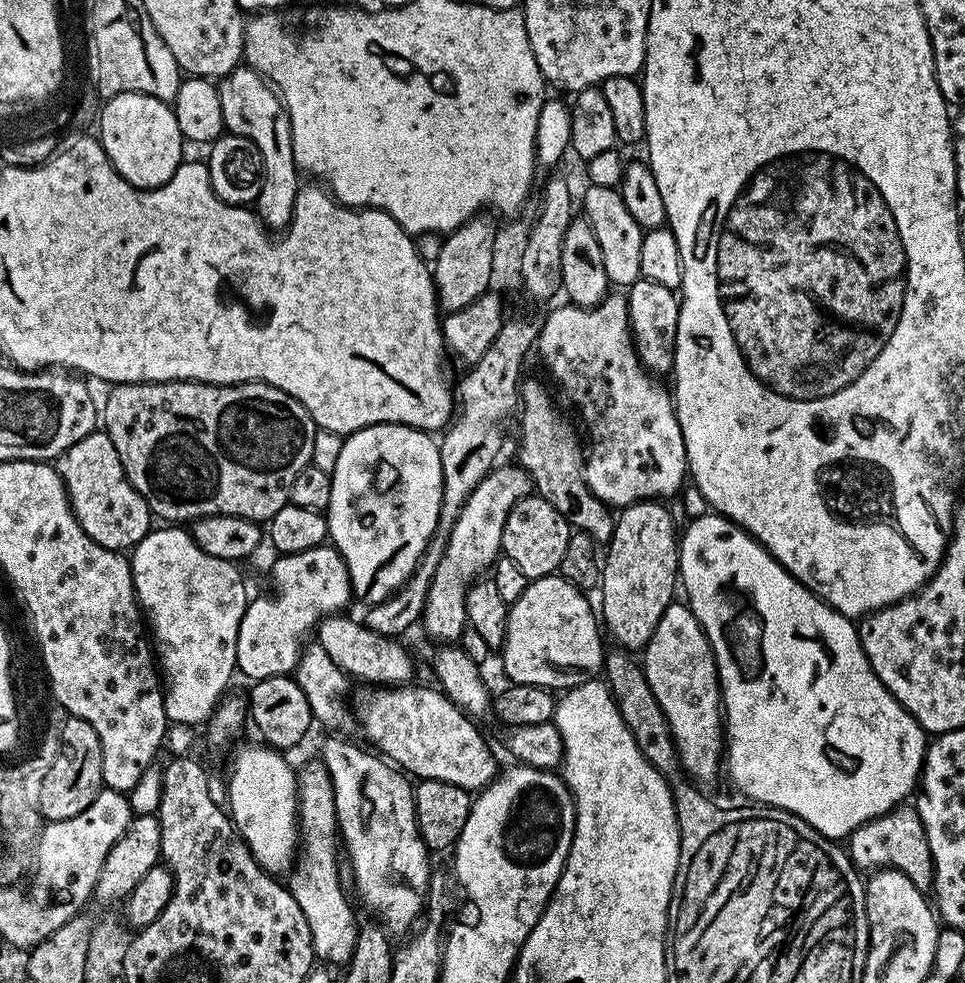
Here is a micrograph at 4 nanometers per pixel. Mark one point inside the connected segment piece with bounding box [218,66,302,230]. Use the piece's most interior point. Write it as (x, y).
(251, 108)

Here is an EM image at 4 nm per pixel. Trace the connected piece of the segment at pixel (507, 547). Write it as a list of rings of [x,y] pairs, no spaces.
[[[529,494],[518,501],[506,518],[506,530],[502,530],[502,552],[528,576],[529,581],[553,575],[559,569],[574,529],[550,502],[541,496]]]

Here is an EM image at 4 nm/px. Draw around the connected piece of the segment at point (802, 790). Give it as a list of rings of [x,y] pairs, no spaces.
[[[719,514],[700,516],[688,529],[683,529],[678,540],[680,550],[679,583],[682,592],[688,595],[686,604],[692,609],[694,617],[701,624],[712,652],[716,656],[716,669],[720,679],[720,699],[722,701],[722,727],[726,755],[722,768],[728,772],[728,780],[740,792],[749,796],[749,801],[760,806],[780,809],[805,820],[808,825],[837,842],[851,837],[855,828],[861,828],[868,820],[884,816],[893,808],[903,805],[908,795],[917,791],[920,773],[924,770],[924,755],[930,743],[924,727],[920,725],[902,705],[882,686],[878,674],[870,666],[862,650],[857,625],[849,617],[830,607],[802,582],[798,582],[768,553],[754,537],[739,528],[733,520]]]

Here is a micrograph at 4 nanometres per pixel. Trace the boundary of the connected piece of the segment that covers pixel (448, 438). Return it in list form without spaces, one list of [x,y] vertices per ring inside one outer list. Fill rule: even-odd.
[[[505,319],[494,342],[486,346],[486,354],[482,354],[482,358],[478,358],[478,362],[465,371],[468,373],[461,378],[460,385],[455,385],[454,400],[458,411],[443,429],[444,437],[438,440],[442,458],[442,506],[436,529],[426,550],[420,555],[420,564],[412,571],[411,578],[391,598],[367,609],[368,613],[362,616],[364,627],[383,636],[400,638],[415,620],[417,623],[423,617],[426,594],[430,590],[434,570],[438,562],[442,562],[442,554],[446,554],[450,530],[454,530],[454,522],[458,522],[458,514],[462,514],[466,498],[474,494],[474,486],[478,486],[478,482],[482,482],[482,478],[497,467],[499,460],[496,459],[504,444],[504,419],[512,411],[512,415],[517,411],[518,385],[522,380],[520,371],[524,368],[528,351],[533,351],[537,335],[537,321]]]

